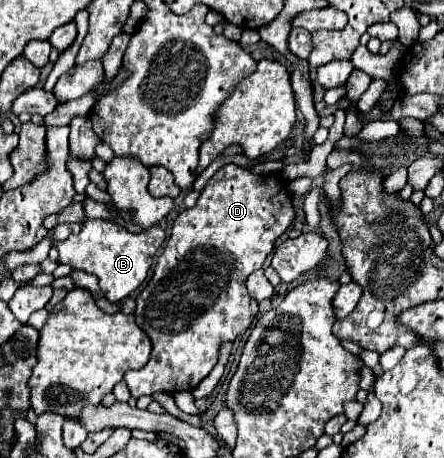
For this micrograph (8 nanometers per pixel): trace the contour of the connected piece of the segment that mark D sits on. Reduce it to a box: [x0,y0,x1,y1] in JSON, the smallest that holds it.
[124,164,296,398]

